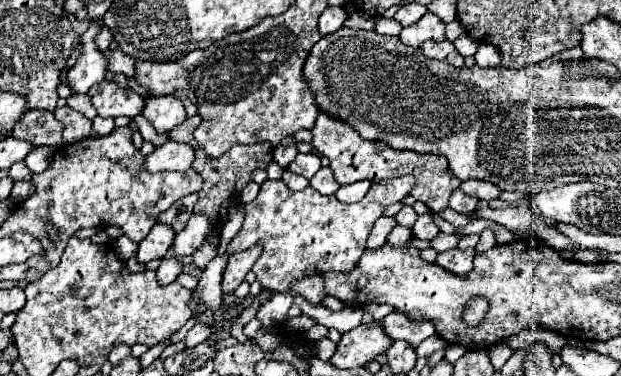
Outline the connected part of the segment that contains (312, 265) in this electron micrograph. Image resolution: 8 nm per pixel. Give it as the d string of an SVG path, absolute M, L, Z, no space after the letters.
M399 176L391 180L373 182L367 196L359 204L341 204L335 196L323 196L311 186L307 186L301 192L289 190L282 180L266 180L260 188L257 200L249 202L245 206L245 222L239 234L231 240L227 250L233 254L239 248L249 248L257 242L263 244L263 258L255 262L255 274L257 280L263 284L263 288L269 288L273 292L289 292L293 280L301 280L309 274L321 274L321 272L349 272L353 266L357 266L367 238L373 230L375 220L383 214L383 210L395 202L401 202L405 196L411 194L413 188L413 176Z

